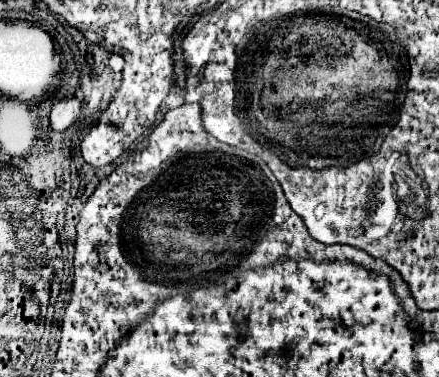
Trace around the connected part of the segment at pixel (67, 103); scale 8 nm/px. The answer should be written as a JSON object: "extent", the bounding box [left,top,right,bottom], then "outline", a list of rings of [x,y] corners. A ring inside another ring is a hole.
{"extent":[51,98,81,132],"outline":[[[63,98],[51,108],[51,130],[63,132],[71,128],[81,116],[81,100],[79,98]]]}

